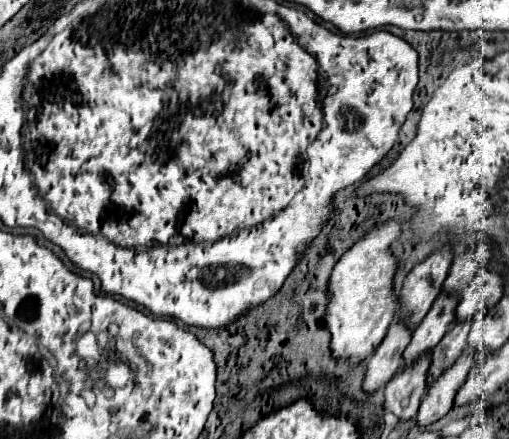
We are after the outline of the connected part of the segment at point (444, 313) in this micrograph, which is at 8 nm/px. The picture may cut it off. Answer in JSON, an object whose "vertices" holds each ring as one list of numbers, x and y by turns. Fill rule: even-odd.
{"vertices":[[449,292,439,294,439,298,433,302,423,322,413,332,413,338,403,354,405,362,409,362,413,354,421,354,421,350,433,350,433,346,441,342,441,338,445,336,445,330,449,330,449,326,453,326,455,322,457,304,459,304,459,298,455,294,449,294]]}

